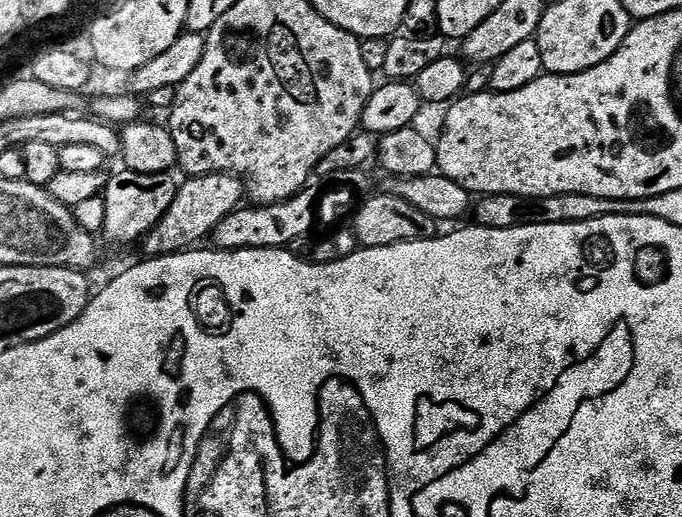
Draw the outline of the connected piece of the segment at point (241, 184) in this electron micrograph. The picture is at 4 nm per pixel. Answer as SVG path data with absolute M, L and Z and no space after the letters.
M226 172L209 176L193 176L185 179L170 202L170 210L143 237L145 257L172 256L176 252L186 252L197 247L199 240L207 241L212 231L230 213L235 212L246 200L246 184L239 176L229 176Z

